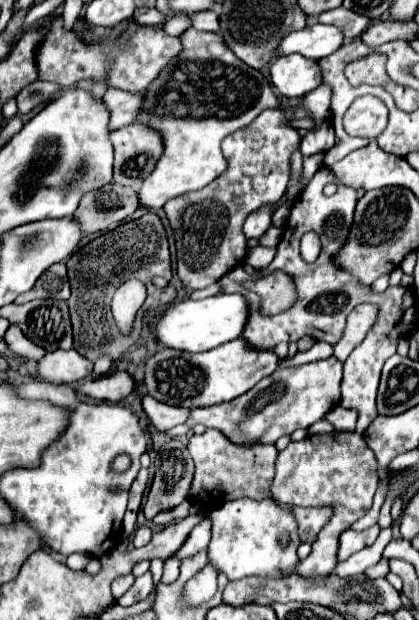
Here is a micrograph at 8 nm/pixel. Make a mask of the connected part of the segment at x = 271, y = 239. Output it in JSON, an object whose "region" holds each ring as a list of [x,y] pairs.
{"region":[[[270,227],[262,239],[258,239],[258,245],[264,245],[264,247],[276,247],[280,243],[280,229],[276,227]]]}

